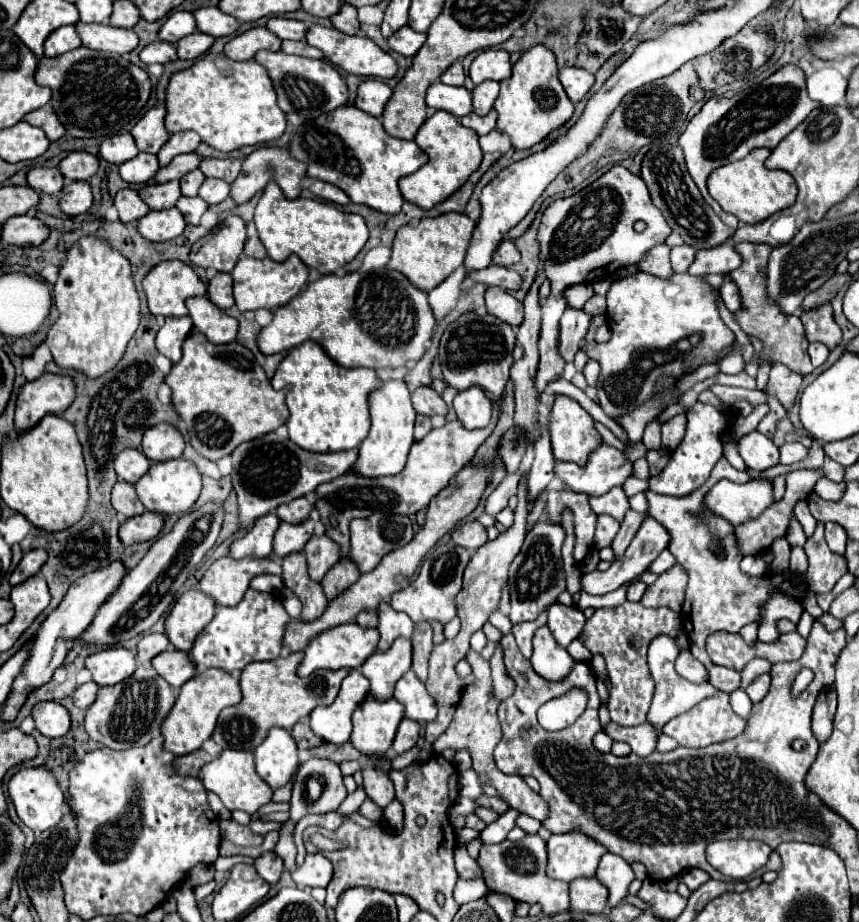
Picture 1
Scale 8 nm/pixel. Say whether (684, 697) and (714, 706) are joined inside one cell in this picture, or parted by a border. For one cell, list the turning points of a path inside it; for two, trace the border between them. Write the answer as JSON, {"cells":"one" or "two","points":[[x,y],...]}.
{"cells":"two","points":[[662,733],[662,729],[673,718],[683,714],[683,712],[687,712],[687,710],[690,710],[702,700],[719,694],[719,691]]}

